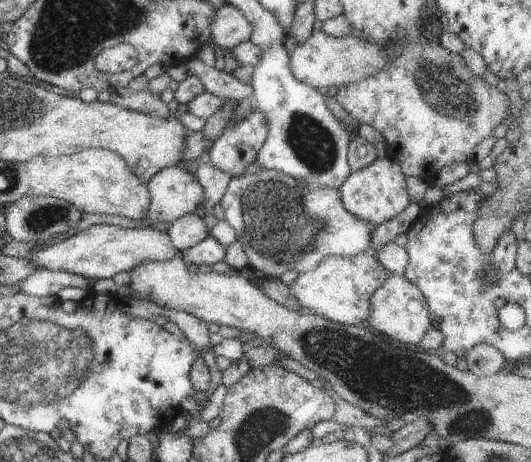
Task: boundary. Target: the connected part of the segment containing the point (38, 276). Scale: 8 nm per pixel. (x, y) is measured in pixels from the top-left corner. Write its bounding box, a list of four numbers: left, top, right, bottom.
[17,269,94,296]

